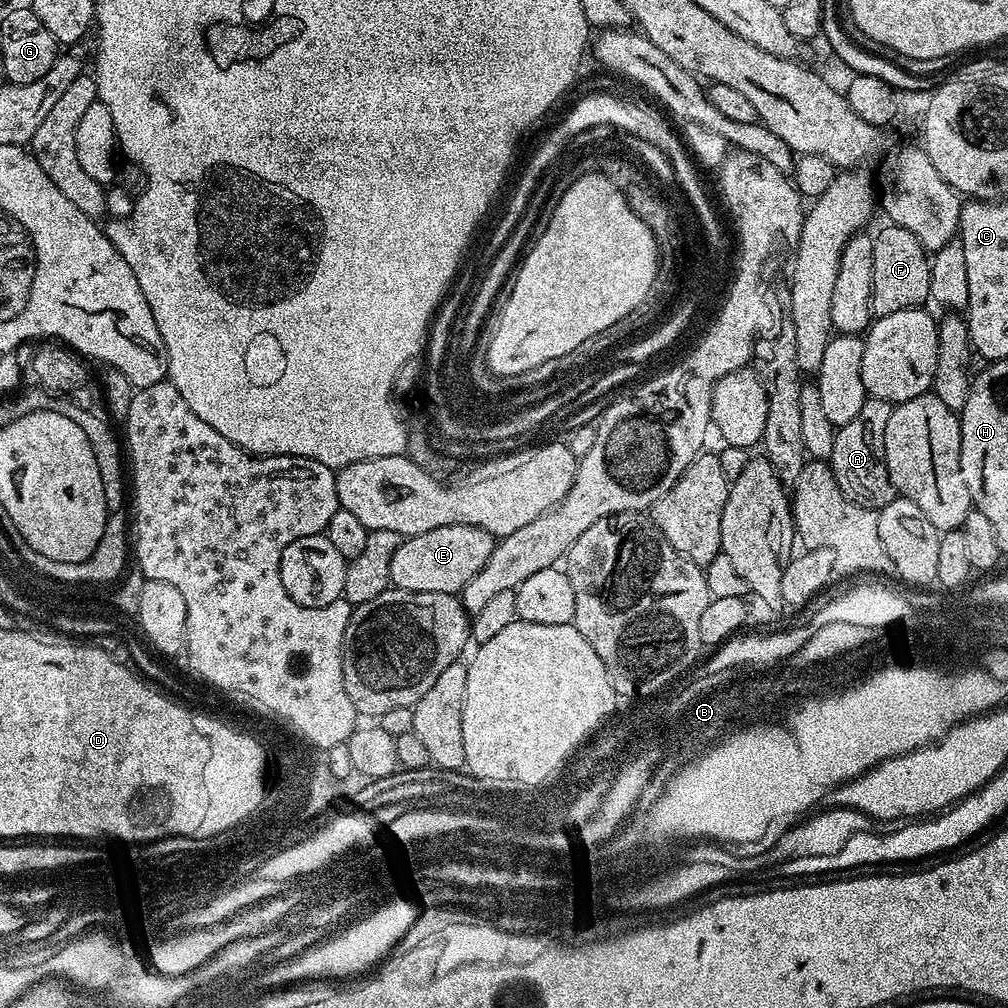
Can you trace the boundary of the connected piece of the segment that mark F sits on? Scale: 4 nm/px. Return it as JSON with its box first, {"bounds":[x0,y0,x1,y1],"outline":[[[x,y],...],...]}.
{"bounds":[870,223,930,317],"outline":[[[889,223],[872,236],[874,242],[874,280],[870,282],[870,306],[873,317],[894,314],[897,310],[919,308],[930,297],[930,256],[910,234],[910,230]]]}

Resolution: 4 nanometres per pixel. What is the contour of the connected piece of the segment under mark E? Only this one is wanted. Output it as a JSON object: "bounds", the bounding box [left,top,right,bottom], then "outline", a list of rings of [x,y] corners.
{"bounds":[390,525,497,594],"outline":[[[466,525],[439,526],[438,530],[426,530],[426,534],[401,539],[390,561],[392,584],[411,592],[459,594],[466,582],[470,582],[470,578],[474,578],[474,574],[486,566],[486,558],[490,558],[496,545],[497,541],[486,530]]]}

